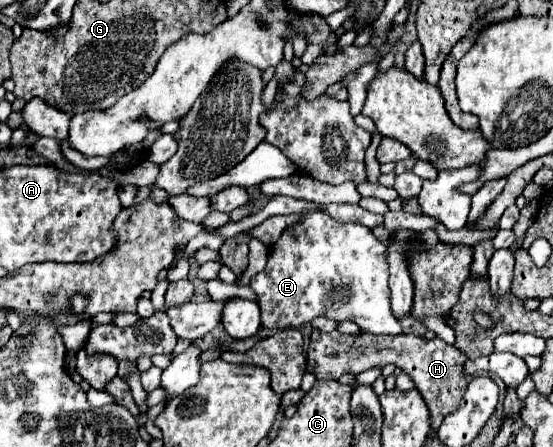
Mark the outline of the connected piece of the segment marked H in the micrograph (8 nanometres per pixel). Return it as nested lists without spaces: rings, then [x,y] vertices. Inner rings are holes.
[[[313,329],[311,343],[307,349],[307,371],[315,375],[315,379],[339,379],[343,373],[363,373],[371,367],[383,367],[387,363],[395,363],[401,371],[409,373],[415,381],[419,393],[423,395],[429,411],[431,411],[431,425],[437,429],[445,415],[457,409],[459,399],[463,397],[471,375],[463,373],[463,365],[467,355],[447,345],[441,339],[425,341],[415,335],[371,335],[371,333],[357,333],[345,335],[339,331],[319,331]]]

